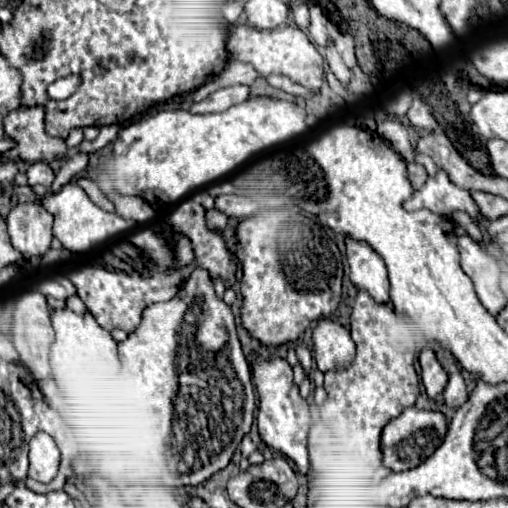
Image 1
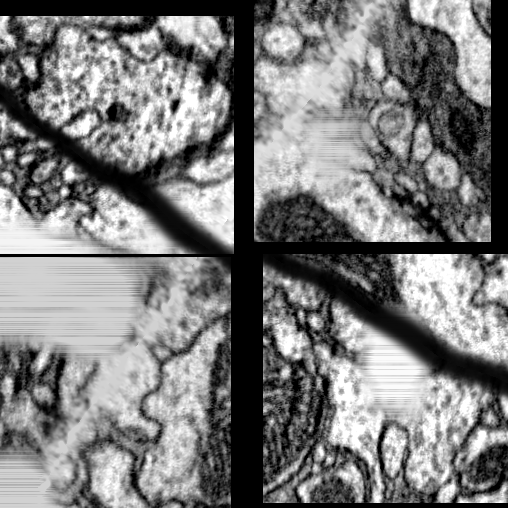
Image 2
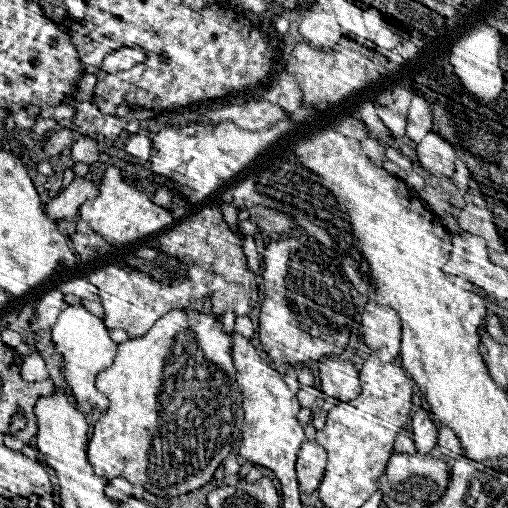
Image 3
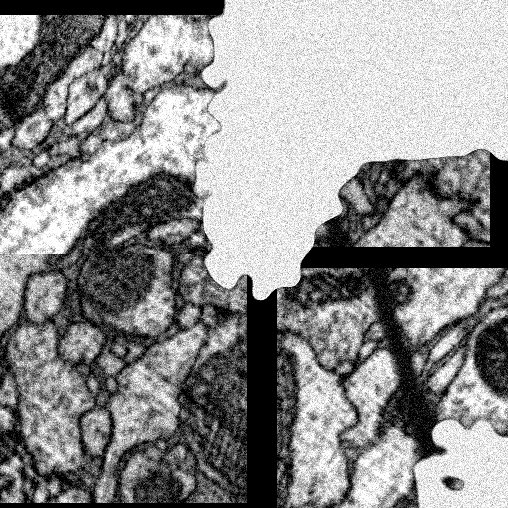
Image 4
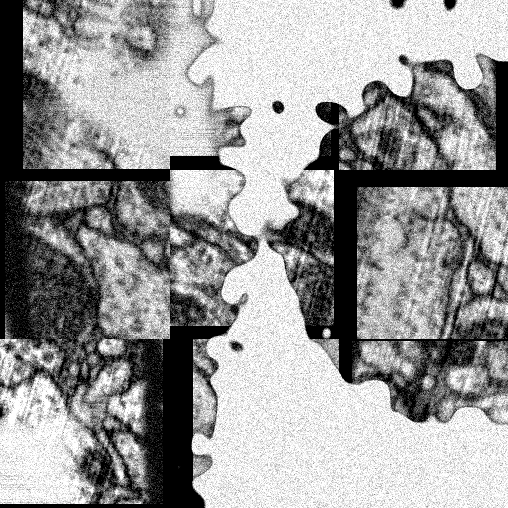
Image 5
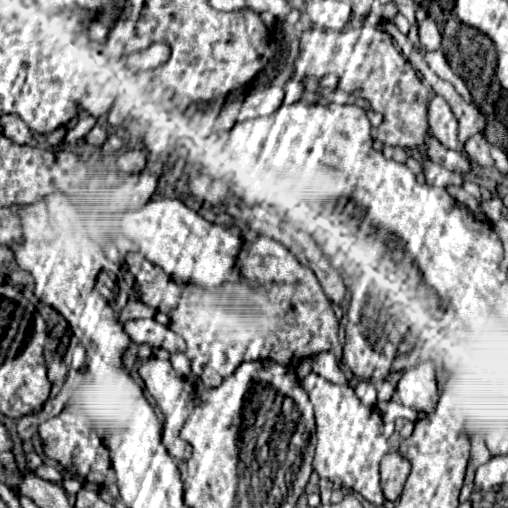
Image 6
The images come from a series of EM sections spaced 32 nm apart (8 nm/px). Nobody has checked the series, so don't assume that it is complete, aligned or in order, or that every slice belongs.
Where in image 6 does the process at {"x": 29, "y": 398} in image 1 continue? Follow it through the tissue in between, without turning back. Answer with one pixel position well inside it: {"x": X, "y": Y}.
{"x": 72, "y": 438}

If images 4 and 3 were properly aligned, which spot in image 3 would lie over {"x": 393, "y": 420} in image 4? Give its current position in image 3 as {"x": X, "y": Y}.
{"x": 63, "y": 379}

